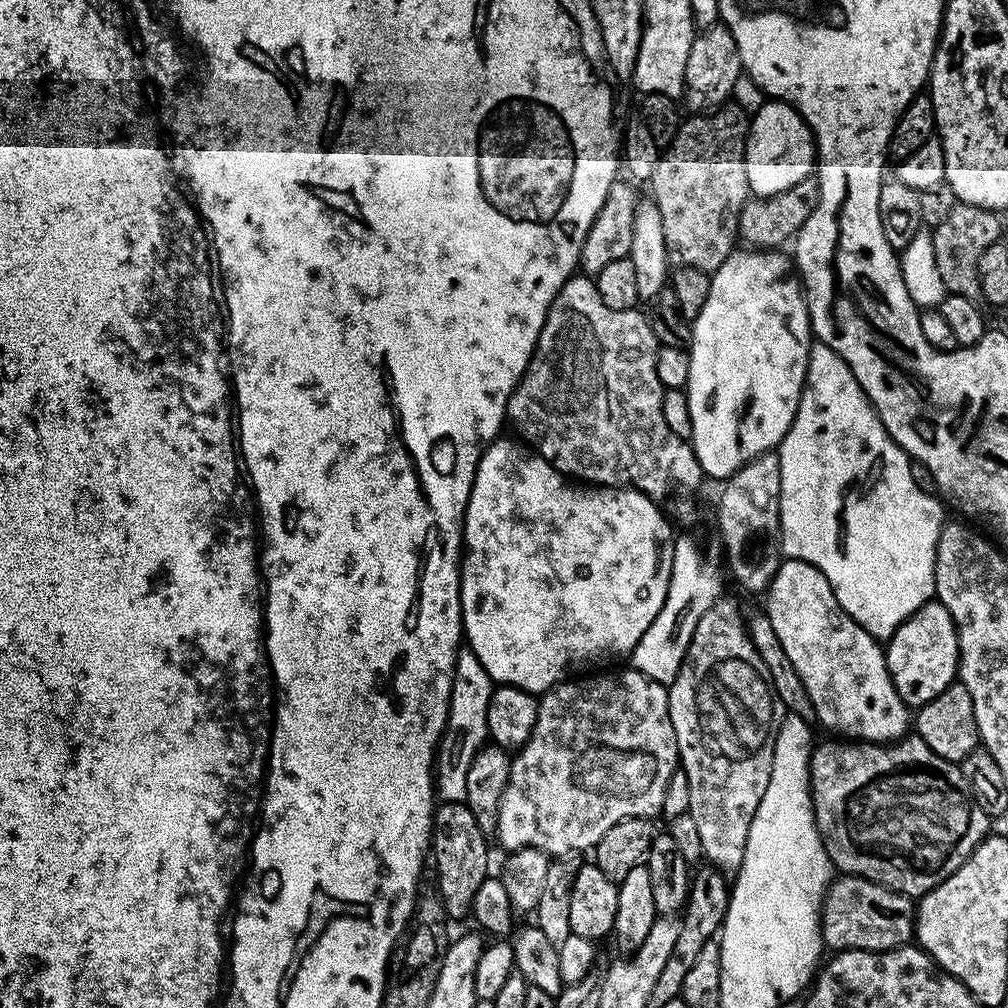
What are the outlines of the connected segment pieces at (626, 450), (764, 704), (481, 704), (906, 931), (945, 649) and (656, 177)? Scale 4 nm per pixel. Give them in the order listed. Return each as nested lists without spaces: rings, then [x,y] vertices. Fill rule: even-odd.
[[[573,274],[564,283],[562,290],[556,295],[546,314],[546,322],[540,331],[536,348],[532,352],[532,360],[528,363],[524,376],[516,383],[516,389],[512,391],[512,396],[508,400],[507,419],[520,431],[521,437],[519,436],[519,439],[535,455],[541,456],[543,460],[553,464],[564,477],[571,478],[573,481],[583,482],[588,486],[606,488],[633,487],[637,492],[642,492],[653,498],[661,498],[660,496],[666,495],[675,484],[680,488],[696,488],[699,486],[700,480],[705,479],[705,475],[691,443],[685,437],[674,434],[670,430],[670,426],[666,426],[666,418],[662,418],[662,402],[666,389],[658,382],[658,374],[656,373],[657,351],[658,341],[649,317],[644,317],[636,308],[610,310],[610,306],[606,306],[606,302],[602,302],[602,294],[598,294],[598,286],[591,275]]]
[[[721,598],[714,606],[710,606],[710,610],[706,610],[706,614],[702,614],[702,618],[698,618],[698,626],[694,626],[694,634],[688,643],[682,666],[676,677],[672,679],[671,684],[667,685],[667,690],[670,722],[674,726],[674,734],[680,751],[678,764],[686,774],[686,779],[690,781],[690,810],[688,813],[694,818],[694,826],[698,829],[698,839],[701,840],[704,851],[703,859],[711,867],[718,868],[725,874],[735,874],[739,872],[744,861],[746,842],[750,834],[750,822],[754,822],[758,802],[762,802],[762,794],[766,794],[766,786],[770,786],[770,770],[774,766],[774,746],[778,738],[778,730],[786,715],[786,709],[782,698],[778,698],[778,694],[770,682],[770,670],[766,670],[766,662],[762,662],[754,642],[748,636],[745,613],[740,613],[740,608],[734,601]]]
[[[467,646],[461,647],[460,651],[456,654],[456,669],[454,678],[452,679],[452,698],[450,700],[450,706],[448,707],[448,721],[444,727],[444,732],[440,735],[440,743],[434,757],[434,788],[441,801],[467,801],[466,776],[470,774],[470,764],[474,762],[478,750],[484,747],[488,740],[486,710],[490,706],[493,687],[494,682],[486,670],[486,666],[482,666],[482,662],[478,662],[478,658],[472,653],[471,648]]]
[[[841,875],[839,878],[833,879],[828,886],[828,892],[824,896],[824,907],[820,910],[820,934],[822,944],[825,949],[832,948],[836,952],[848,952],[851,948],[854,950],[866,950],[867,952],[889,952],[892,948],[903,948],[913,939],[916,930],[916,909],[913,901],[909,897],[903,896],[900,892],[890,890],[886,886],[878,886],[874,882],[870,882],[861,876]]]
[[[938,602],[922,605],[886,642],[886,659],[894,690],[904,704],[919,706],[938,698],[957,679],[960,666],[958,634],[950,610]]]
[[[724,106],[719,110],[709,111],[707,114],[692,114],[689,120],[687,117],[687,119],[681,123],[680,128],[676,131],[676,139],[672,141],[670,146],[663,149],[658,166],[654,166],[654,174],[650,181],[650,187],[652,187],[652,196],[656,199],[656,208],[660,211],[660,232],[664,235],[662,247],[669,265],[694,266],[698,270],[711,274],[718,270],[718,266],[722,266],[722,262],[726,262],[726,258],[731,256],[734,249],[737,247],[738,237],[740,236],[740,215],[742,214],[744,205],[747,204],[750,199],[748,175],[746,174],[743,154],[746,147],[745,141],[747,141],[750,131],[750,124],[746,116],[744,120],[744,116],[745,113],[735,106]]]

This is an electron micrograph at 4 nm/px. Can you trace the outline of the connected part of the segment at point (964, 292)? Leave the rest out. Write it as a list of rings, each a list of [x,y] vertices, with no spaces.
[[[957,202],[954,210],[950,210],[949,216],[946,217],[946,222],[931,229],[934,262],[937,263],[939,277],[951,295],[975,301],[981,299],[978,262],[991,244],[1001,243],[1000,235],[1004,232],[1004,224],[1000,219],[997,213],[985,208]]]

